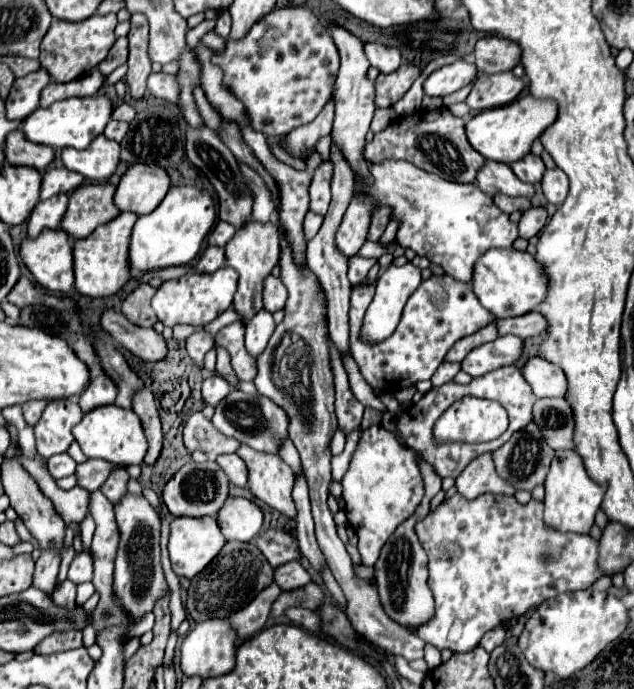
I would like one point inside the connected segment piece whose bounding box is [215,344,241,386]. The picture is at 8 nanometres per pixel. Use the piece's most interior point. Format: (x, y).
(224, 368)

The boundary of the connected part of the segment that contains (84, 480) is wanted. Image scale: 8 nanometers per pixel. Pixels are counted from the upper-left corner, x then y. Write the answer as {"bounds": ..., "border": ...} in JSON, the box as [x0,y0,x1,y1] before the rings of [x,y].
{"bounds":[75,460,127,492],"border":[[[87,460],[87,462],[77,466],[75,474],[77,474],[79,486],[83,486],[89,492],[95,492],[97,488],[101,488],[101,484],[107,480],[107,476],[115,468],[127,468],[127,466],[121,466],[121,464],[117,466],[117,464],[111,464],[107,460]]]}

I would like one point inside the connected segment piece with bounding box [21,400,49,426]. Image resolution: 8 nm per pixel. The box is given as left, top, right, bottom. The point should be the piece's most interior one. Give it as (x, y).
(31, 410)

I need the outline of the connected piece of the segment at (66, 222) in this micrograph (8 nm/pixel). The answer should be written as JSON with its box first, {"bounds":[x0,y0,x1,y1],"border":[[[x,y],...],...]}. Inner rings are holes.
{"bounds":[61,184,121,238],"border":[[[85,184],[69,196],[69,208],[61,220],[61,228],[73,238],[89,236],[97,226],[111,222],[121,214],[113,202],[115,184]]]}

